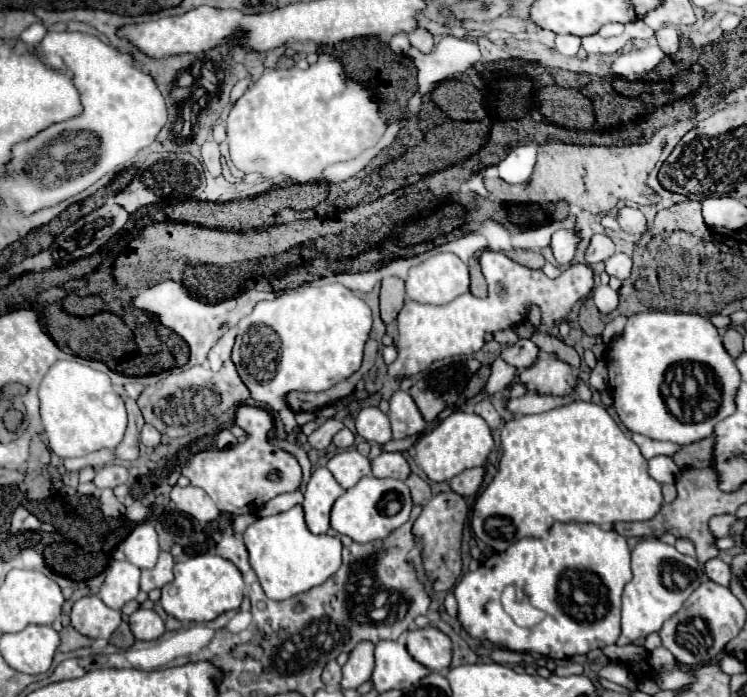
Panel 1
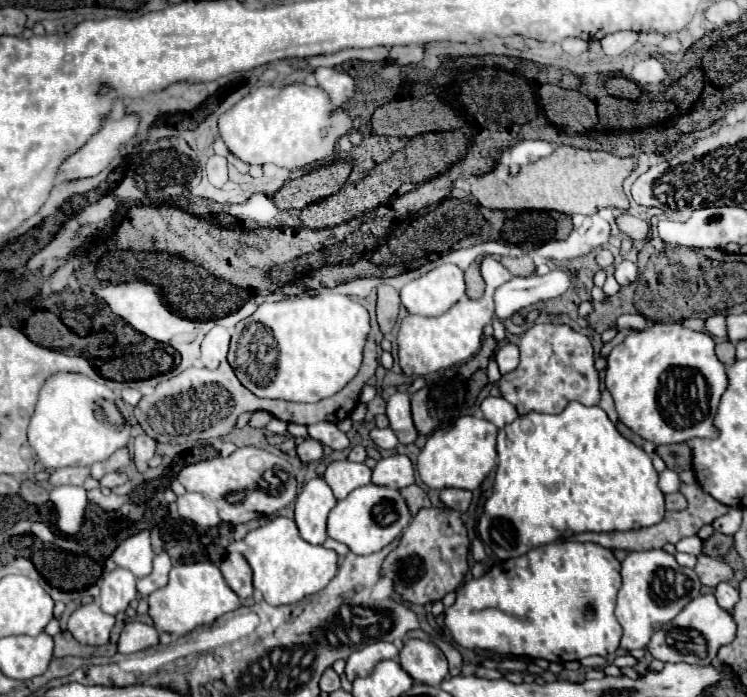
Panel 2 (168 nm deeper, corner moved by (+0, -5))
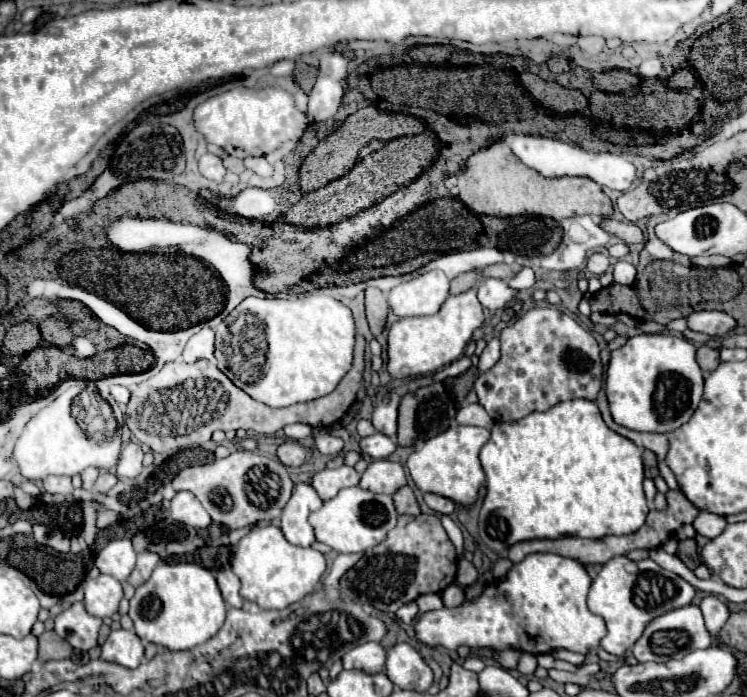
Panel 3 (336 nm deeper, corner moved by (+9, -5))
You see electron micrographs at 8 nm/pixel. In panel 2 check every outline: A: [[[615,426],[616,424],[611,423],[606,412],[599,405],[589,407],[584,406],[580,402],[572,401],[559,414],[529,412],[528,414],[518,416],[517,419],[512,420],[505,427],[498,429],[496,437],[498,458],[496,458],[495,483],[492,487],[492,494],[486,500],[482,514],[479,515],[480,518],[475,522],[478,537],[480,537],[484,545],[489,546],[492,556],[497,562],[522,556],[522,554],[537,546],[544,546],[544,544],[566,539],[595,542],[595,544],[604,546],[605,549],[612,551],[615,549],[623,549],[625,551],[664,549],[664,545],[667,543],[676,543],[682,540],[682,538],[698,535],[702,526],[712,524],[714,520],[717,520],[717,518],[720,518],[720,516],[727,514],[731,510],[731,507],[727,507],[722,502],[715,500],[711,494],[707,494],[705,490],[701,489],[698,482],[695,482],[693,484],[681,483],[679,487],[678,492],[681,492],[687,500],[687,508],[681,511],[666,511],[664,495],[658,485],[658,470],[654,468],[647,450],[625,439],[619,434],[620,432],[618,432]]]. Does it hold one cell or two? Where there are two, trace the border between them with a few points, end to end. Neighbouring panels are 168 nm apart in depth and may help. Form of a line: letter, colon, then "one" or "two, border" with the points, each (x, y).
A: two, border (666, 511), (663, 517), (652, 525), (626, 530), (585, 531), (574, 535), (570, 539)

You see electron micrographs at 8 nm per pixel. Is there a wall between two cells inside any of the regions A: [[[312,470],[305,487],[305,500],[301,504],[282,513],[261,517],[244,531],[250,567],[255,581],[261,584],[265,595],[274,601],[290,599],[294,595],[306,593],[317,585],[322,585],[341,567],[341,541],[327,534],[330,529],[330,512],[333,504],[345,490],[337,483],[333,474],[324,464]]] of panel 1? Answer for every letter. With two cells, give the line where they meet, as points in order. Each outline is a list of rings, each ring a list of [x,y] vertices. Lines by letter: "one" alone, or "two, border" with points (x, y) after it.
A: two, border (302, 505), (306, 526), (315, 534), (326, 534)

